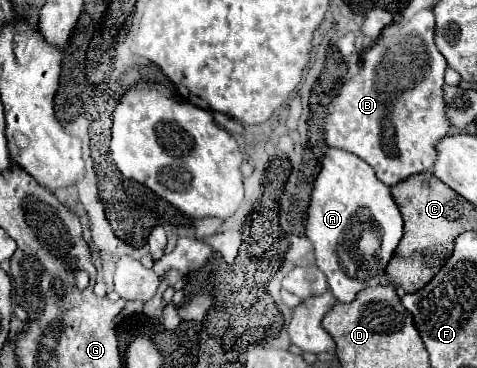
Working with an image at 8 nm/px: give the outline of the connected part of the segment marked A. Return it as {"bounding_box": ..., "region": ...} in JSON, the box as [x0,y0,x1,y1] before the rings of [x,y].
{"bounding_box":[306,148,402,304],"region":[[[330,148],[314,182],[306,236],[314,246],[316,264],[326,274],[338,302],[350,304],[364,288],[378,286],[402,238],[402,214],[376,172],[352,152]]]}

